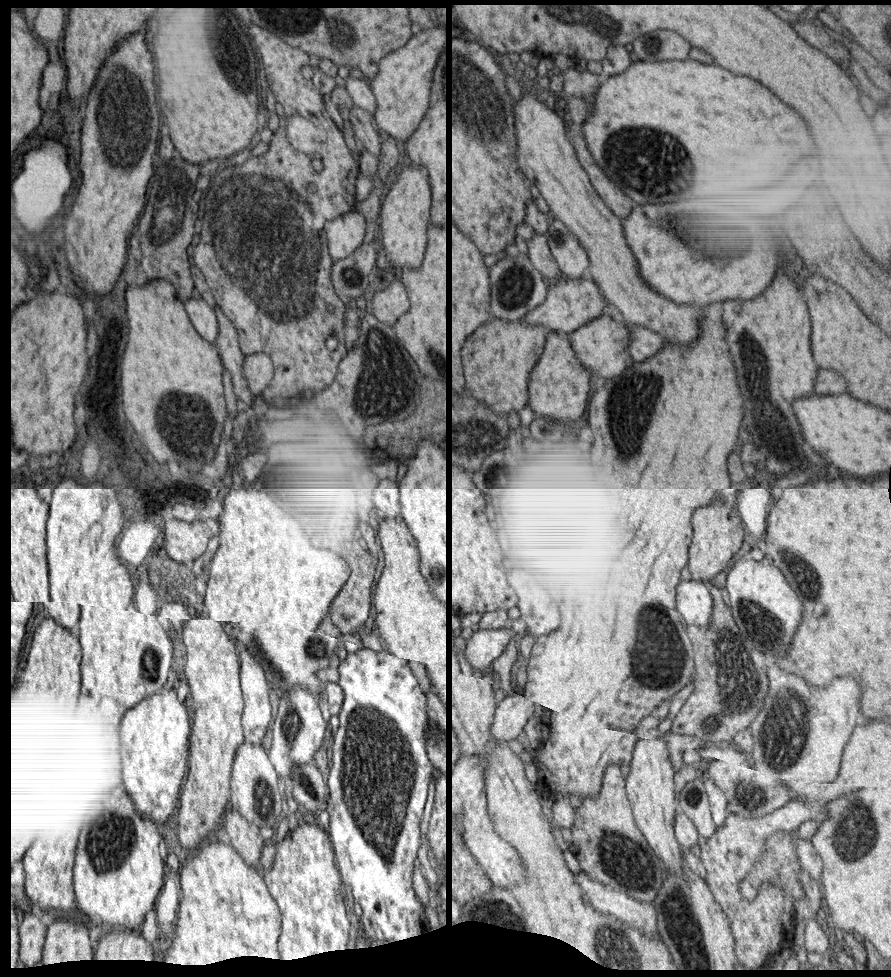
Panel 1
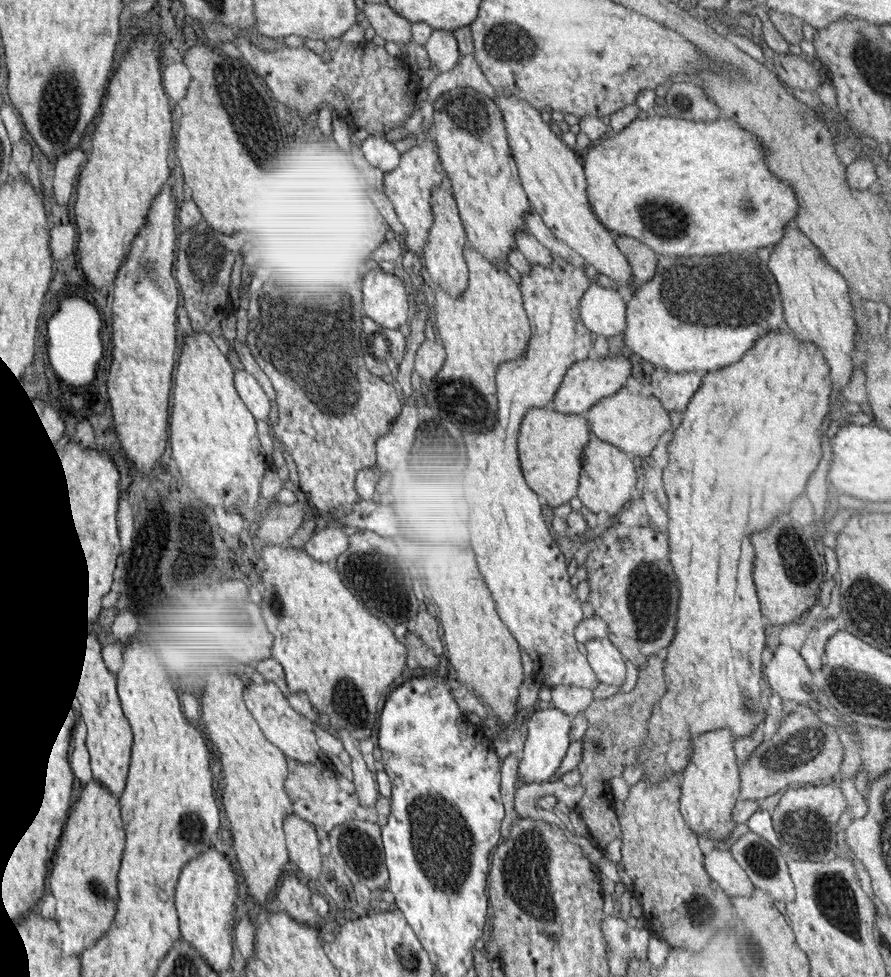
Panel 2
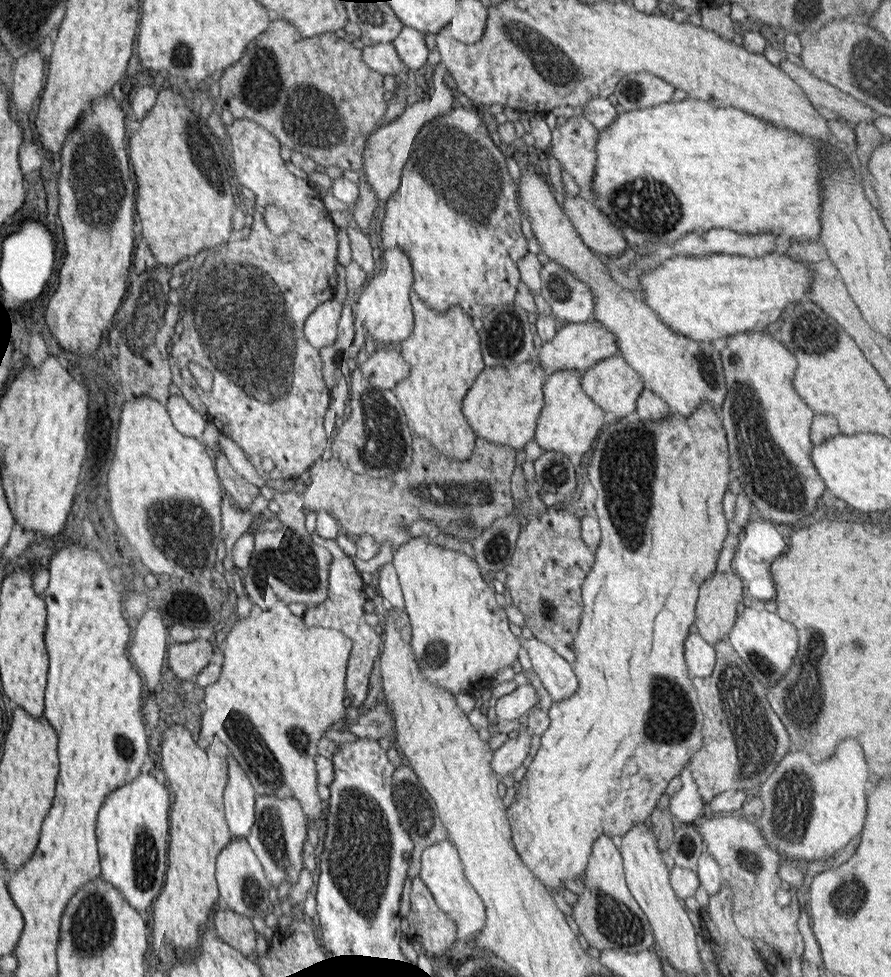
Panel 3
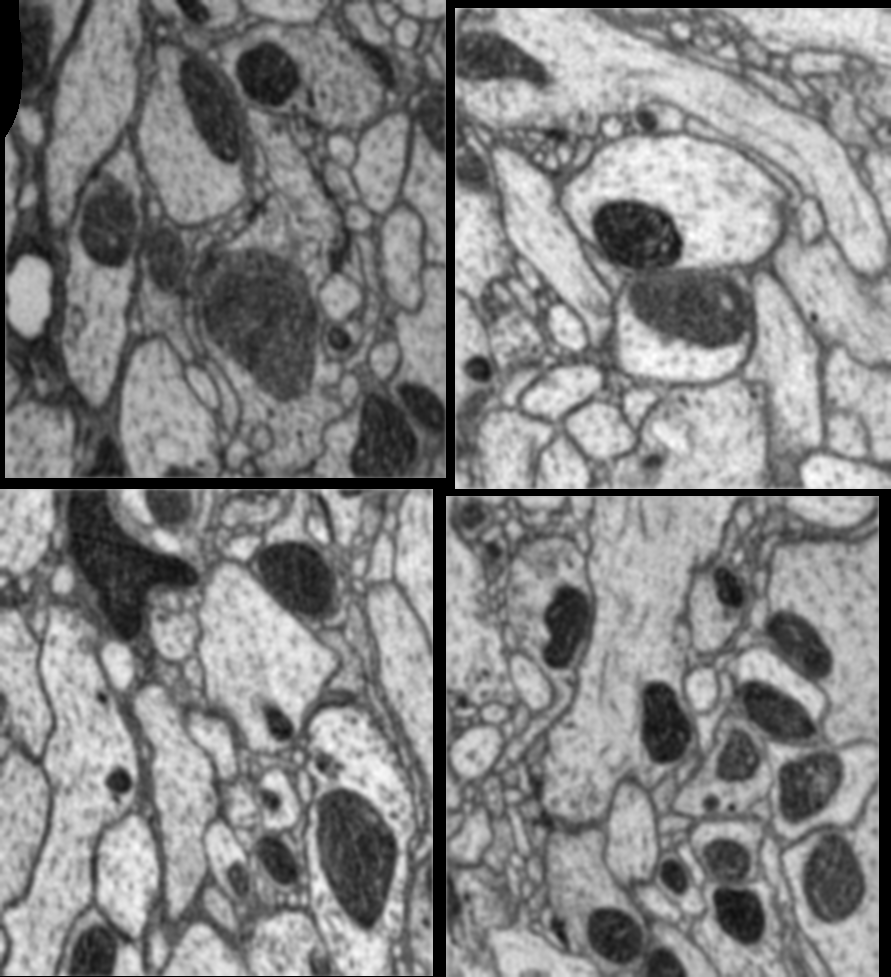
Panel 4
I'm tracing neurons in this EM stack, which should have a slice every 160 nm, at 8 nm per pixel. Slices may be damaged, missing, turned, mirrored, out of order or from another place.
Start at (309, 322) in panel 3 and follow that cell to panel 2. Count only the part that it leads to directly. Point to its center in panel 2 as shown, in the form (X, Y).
(385, 301)

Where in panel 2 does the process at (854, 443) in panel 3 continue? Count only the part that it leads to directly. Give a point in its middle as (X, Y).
(869, 463)

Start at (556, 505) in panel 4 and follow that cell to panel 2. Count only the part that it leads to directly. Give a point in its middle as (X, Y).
(608, 479)

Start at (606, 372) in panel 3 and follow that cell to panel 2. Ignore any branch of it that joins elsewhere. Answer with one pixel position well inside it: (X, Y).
(633, 422)

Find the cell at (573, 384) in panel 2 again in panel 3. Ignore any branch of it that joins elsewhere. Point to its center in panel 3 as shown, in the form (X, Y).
(579, 346)

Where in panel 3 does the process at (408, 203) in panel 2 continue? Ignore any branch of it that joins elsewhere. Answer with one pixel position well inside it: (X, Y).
(386, 151)

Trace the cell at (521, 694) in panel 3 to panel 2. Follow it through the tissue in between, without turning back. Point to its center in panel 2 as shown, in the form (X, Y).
(548, 740)

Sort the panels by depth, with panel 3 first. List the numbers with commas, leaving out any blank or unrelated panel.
3, 1, 4, 2

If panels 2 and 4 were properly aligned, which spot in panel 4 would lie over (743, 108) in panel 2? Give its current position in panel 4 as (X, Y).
(712, 132)

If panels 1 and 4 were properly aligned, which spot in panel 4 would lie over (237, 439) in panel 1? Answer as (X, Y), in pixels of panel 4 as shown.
(222, 518)

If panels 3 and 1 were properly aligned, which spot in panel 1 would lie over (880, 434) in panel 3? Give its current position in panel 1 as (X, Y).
(877, 396)

